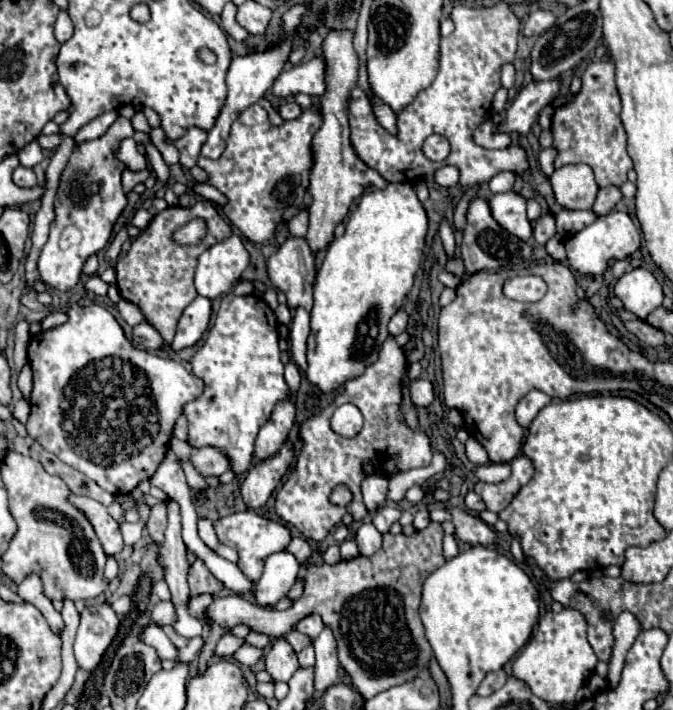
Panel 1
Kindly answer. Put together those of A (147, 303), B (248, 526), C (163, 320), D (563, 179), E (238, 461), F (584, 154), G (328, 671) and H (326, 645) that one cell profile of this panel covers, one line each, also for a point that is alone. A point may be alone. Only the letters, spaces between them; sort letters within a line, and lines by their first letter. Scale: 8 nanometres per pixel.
A C
B
D
E
F
G H

